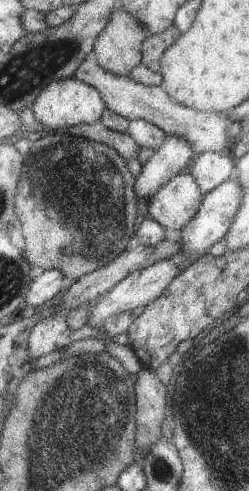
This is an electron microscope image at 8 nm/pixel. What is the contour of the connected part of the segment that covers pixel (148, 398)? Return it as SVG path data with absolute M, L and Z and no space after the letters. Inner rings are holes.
M142 367L134 383L136 395L136 445L148 449L161 436L165 407L169 403L170 386L166 386L155 370Z

